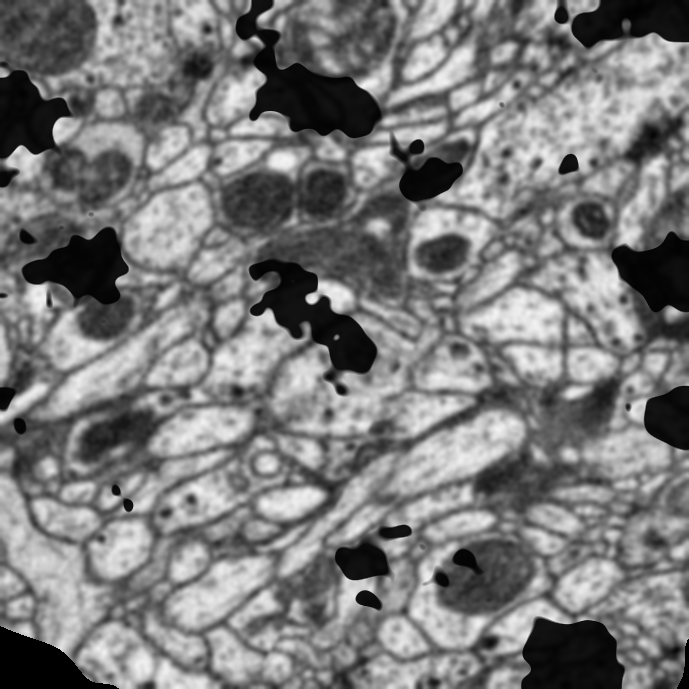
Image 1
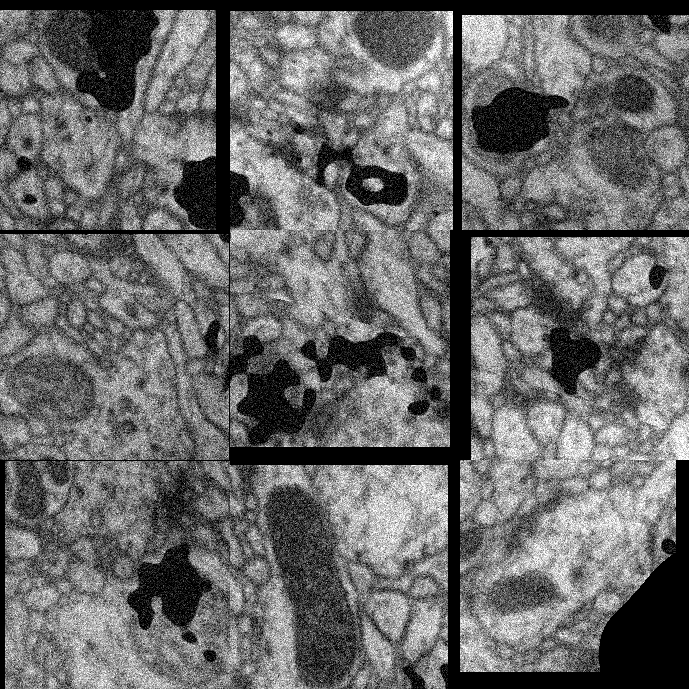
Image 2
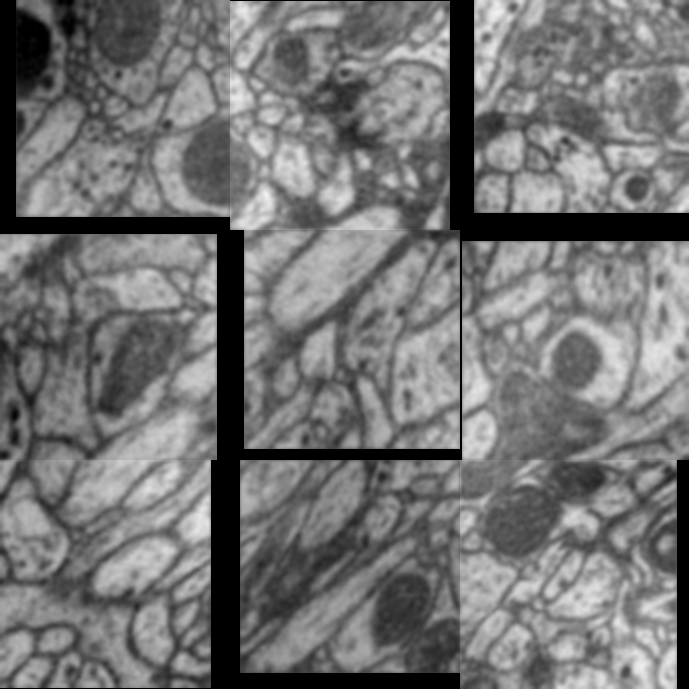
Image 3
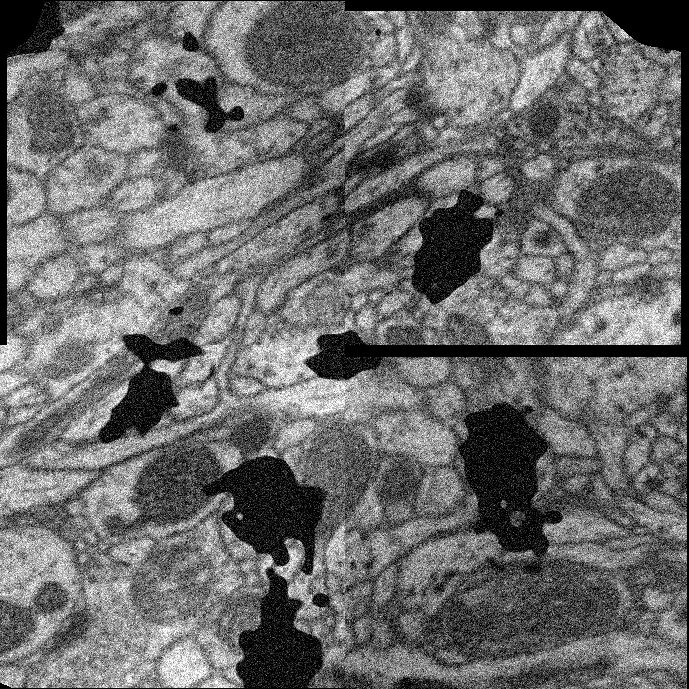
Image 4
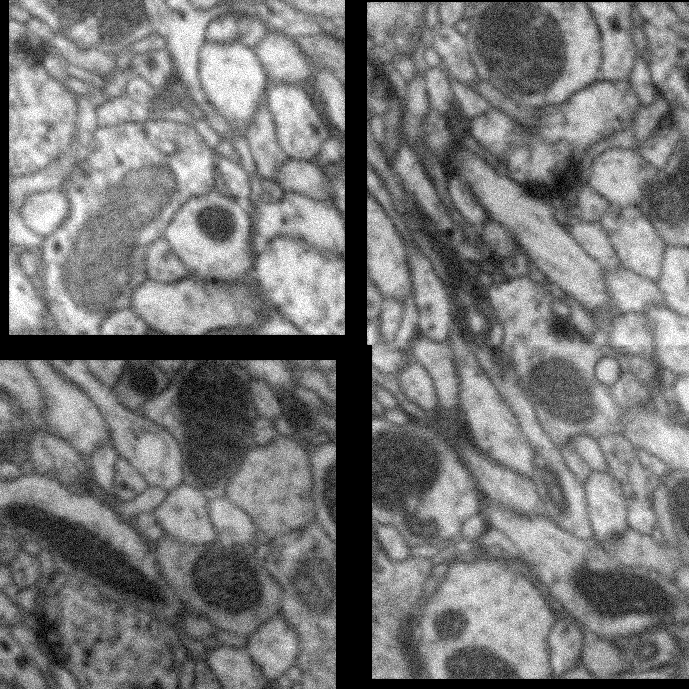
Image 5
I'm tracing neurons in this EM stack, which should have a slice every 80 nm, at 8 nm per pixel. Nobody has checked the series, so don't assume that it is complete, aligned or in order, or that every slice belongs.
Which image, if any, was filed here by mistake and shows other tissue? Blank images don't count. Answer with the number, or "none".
2

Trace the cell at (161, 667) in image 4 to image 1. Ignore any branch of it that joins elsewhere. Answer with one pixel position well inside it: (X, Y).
(24, 163)

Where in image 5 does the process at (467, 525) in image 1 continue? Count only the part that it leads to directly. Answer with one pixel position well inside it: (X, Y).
(450, 45)

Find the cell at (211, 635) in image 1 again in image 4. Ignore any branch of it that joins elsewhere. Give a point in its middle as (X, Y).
(42, 127)

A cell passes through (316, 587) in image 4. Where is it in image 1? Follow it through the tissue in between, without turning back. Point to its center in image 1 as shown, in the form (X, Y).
(166, 145)

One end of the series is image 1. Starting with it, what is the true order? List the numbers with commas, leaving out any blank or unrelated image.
1, 3, 4, 5

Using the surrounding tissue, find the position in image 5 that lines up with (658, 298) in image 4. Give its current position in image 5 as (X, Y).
(21, 61)

